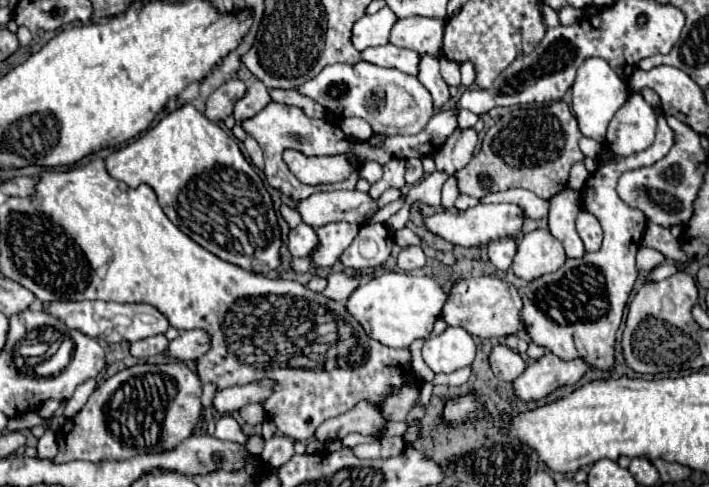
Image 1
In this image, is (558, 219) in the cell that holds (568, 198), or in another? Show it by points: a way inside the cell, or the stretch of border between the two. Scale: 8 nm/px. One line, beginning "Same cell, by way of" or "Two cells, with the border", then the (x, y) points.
Same cell, by way of (553, 219)

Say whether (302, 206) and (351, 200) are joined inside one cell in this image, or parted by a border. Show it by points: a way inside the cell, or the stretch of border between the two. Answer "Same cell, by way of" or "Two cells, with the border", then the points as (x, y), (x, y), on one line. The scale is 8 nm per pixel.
Same cell, by way of (323, 200)

